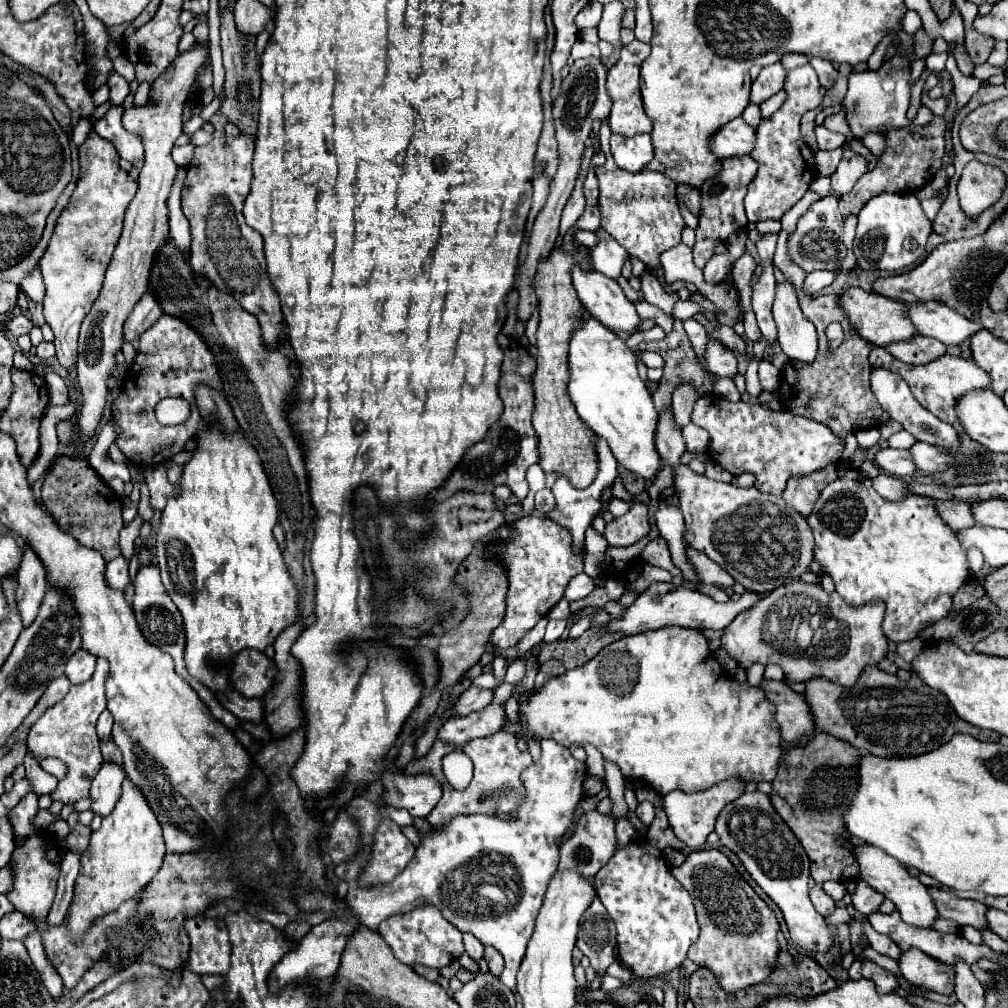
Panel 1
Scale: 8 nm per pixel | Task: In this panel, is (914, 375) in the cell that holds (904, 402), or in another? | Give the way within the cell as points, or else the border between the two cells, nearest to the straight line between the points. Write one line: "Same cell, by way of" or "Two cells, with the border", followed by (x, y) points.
Two cells, with the border (889, 370), (896, 372), (907, 382), (915, 400), (923, 408), (932, 412), (939, 420), (954, 426), (960, 437)

